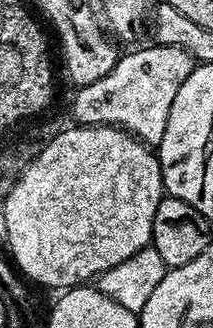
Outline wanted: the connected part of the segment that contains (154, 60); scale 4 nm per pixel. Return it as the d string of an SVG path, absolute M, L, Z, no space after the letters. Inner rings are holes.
M149 44L133 54L121 53L114 68L102 80L79 87L72 98L72 114L82 126L117 126L150 147L159 147L166 120L170 120L170 104L178 96L178 88L190 76L194 59L182 48Z

